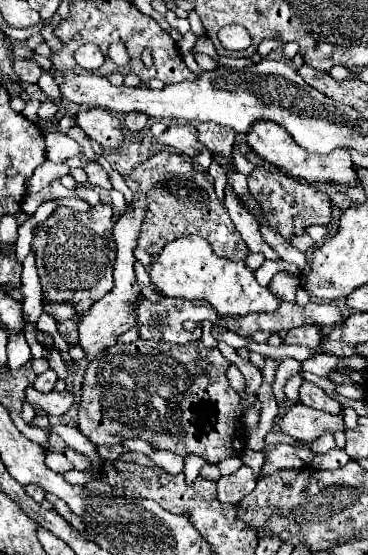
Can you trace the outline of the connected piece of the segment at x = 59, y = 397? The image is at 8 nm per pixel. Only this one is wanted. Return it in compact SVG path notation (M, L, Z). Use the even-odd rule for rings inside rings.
M31 386L25 390L25 398L29 404L33 404L35 408L43 408L51 416L65 414L75 402L73 390L63 390L63 392L53 390L49 394L39 394L37 390L31 390Z

